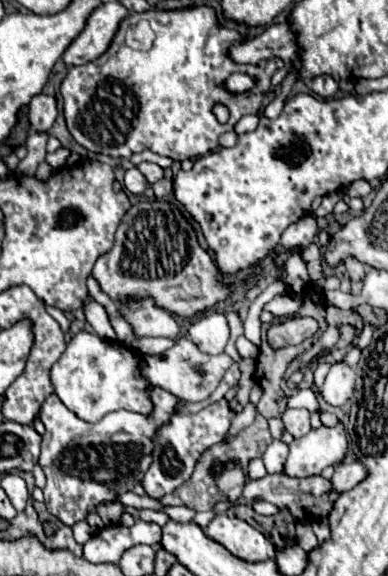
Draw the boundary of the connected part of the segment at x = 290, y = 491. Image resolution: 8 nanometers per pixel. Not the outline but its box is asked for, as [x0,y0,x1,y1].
[240,474,340,522]

